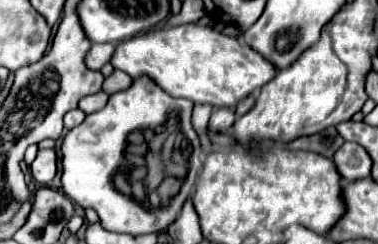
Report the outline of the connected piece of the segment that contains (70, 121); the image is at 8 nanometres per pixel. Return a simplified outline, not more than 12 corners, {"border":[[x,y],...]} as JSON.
{"border":[[67,111],[63,117],[65,129],[77,127],[85,113],[79,111]]}

